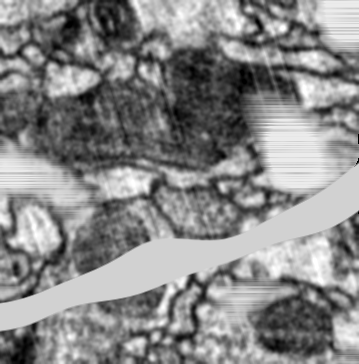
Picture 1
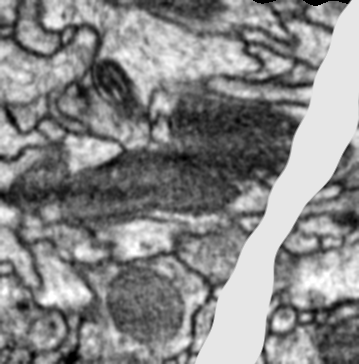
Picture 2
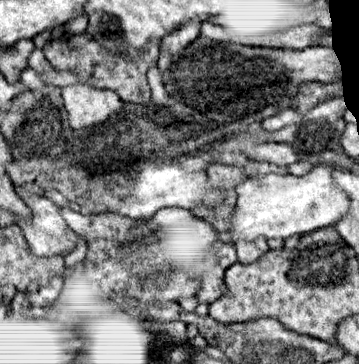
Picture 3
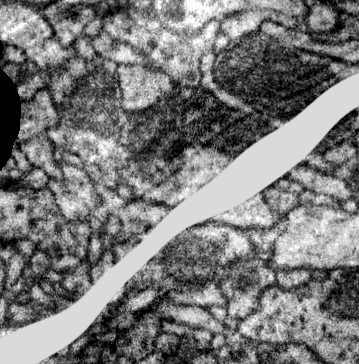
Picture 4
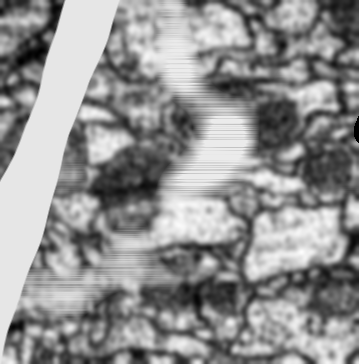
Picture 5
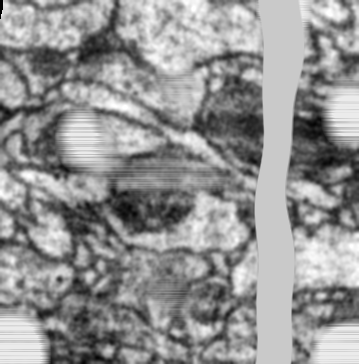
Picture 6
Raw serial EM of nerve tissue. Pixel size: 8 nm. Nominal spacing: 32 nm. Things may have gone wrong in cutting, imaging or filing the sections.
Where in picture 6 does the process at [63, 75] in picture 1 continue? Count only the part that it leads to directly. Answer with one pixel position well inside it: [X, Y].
[122, 138]

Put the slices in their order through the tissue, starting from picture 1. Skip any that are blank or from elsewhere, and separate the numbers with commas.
1, 2, 3, 4, 5, 6

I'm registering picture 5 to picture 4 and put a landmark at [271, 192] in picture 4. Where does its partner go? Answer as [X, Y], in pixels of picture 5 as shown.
[231, 202]

